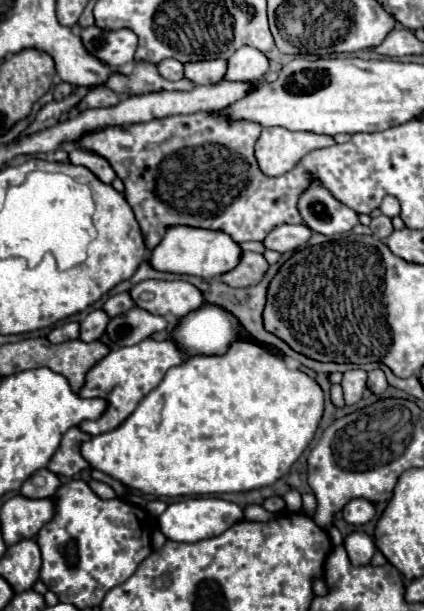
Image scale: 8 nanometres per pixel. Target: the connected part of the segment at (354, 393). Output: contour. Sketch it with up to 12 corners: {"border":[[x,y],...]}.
{"border":[[364,370],[344,372],[344,402],[356,404],[366,390]]}

